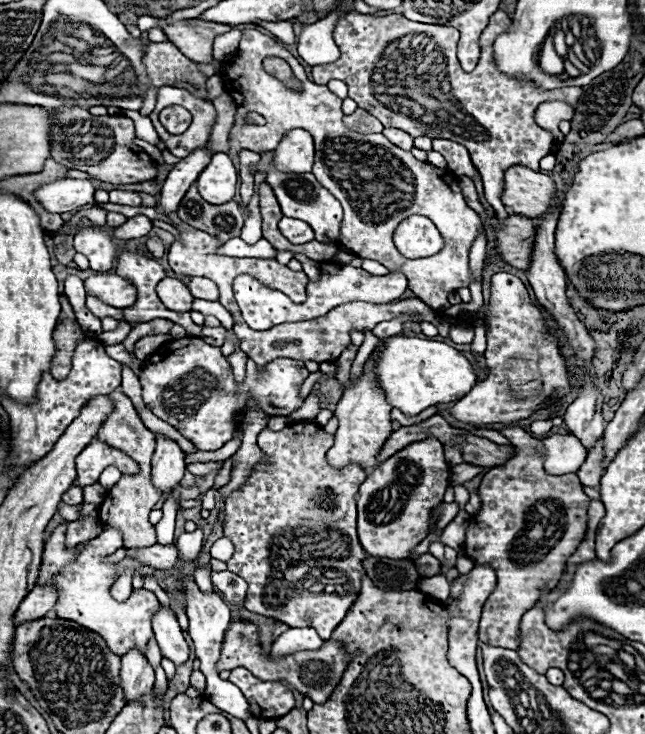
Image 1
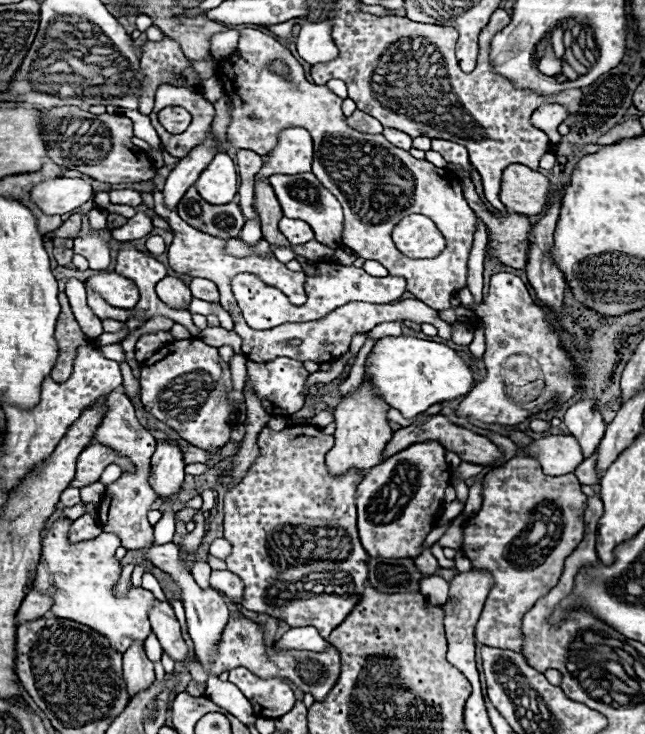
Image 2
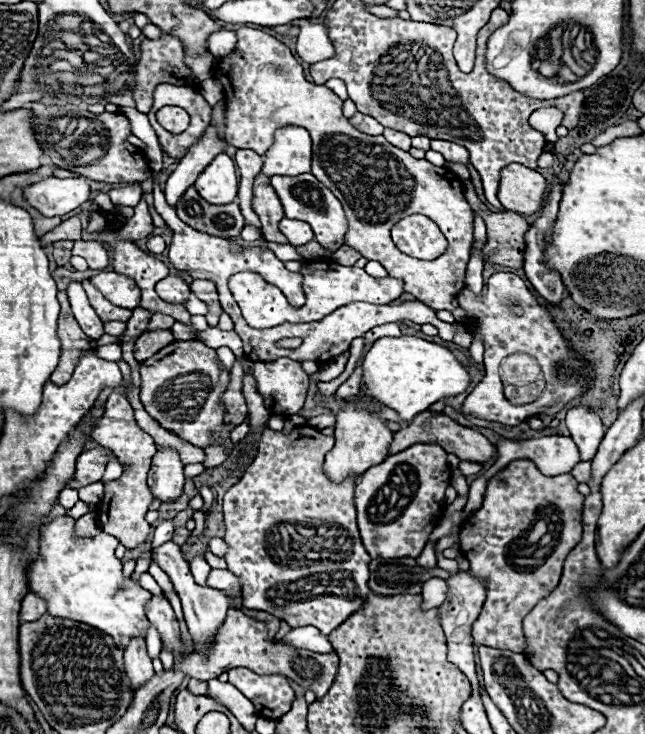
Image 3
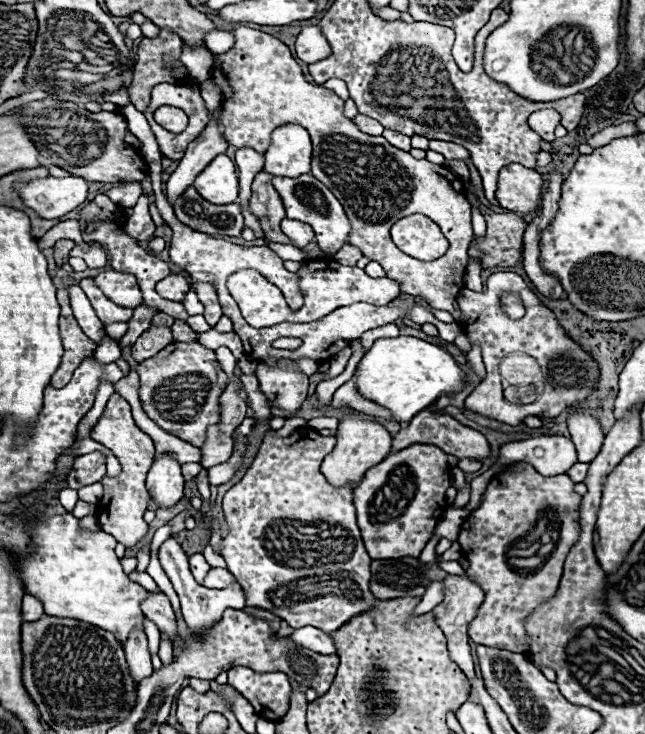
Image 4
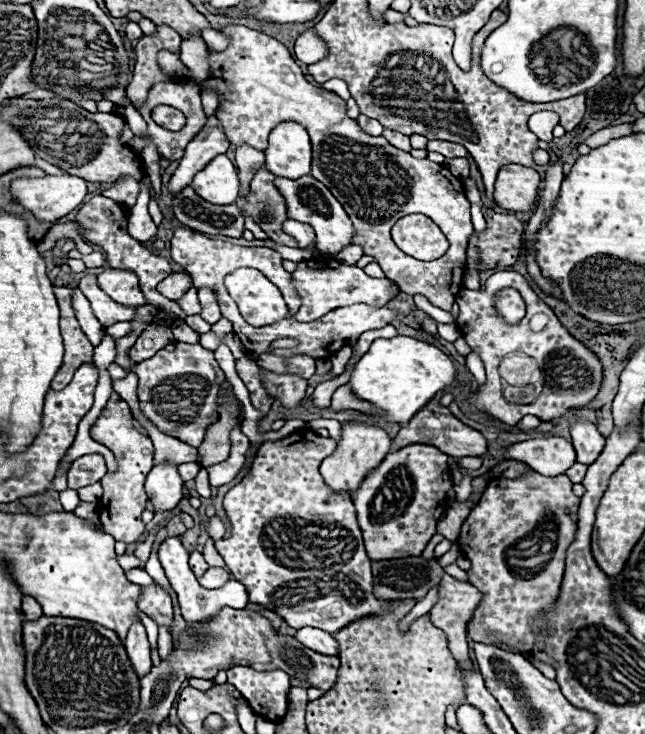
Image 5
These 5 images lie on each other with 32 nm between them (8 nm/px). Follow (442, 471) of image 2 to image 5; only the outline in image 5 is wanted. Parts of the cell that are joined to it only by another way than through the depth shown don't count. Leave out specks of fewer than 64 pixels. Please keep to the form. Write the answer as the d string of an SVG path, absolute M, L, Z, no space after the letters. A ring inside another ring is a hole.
M410 444L398 452L390 452L378 468L368 472L352 496L368 556L372 560L420 556L428 540L436 534L436 524L448 506L444 500L450 488L448 456L436 446Z

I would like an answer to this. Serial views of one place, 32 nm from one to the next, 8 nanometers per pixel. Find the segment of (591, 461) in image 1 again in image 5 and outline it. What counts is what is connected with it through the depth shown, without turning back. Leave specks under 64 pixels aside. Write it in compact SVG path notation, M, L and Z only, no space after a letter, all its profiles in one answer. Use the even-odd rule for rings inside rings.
M576 462L576 464L572 464L572 466L566 470L566 476L568 476L574 484L578 484L578 482L582 482L582 478L584 478L586 470L588 470L588 466L586 466L586 464Z

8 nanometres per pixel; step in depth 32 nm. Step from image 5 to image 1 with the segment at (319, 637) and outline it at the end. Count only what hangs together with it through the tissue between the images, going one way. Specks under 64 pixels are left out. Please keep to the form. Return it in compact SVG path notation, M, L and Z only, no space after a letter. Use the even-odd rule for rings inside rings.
M290 628L272 642L270 656L282 658L286 654L294 654L302 650L318 650L322 642L324 640L320 640L312 628Z

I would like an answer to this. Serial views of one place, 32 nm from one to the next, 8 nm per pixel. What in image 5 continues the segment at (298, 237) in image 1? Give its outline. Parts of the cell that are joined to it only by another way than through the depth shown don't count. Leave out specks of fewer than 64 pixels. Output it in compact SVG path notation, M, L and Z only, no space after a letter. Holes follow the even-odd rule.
M286 220L284 224L282 224L282 230L286 230L286 234L290 234L296 242L298 242L298 246L300 248L306 248L306 246L310 246L310 244L314 244L314 230L312 230L312 226L308 226L308 224L304 224L304 222L296 222L296 220Z

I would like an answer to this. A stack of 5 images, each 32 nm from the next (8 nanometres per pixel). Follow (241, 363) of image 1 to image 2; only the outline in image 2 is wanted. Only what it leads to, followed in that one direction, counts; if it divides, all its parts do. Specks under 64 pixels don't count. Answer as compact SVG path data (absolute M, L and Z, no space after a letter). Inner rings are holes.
M234 354L232 360L230 360L230 370L232 370L232 382L234 382L234 392L232 392L232 398L234 400L240 400L242 394L240 394L240 388L244 386L246 382L246 356L244 354Z

